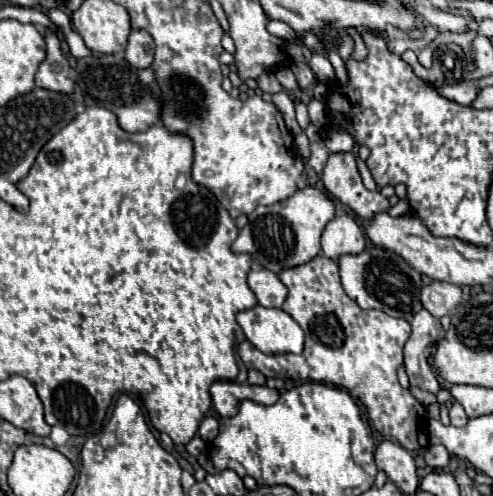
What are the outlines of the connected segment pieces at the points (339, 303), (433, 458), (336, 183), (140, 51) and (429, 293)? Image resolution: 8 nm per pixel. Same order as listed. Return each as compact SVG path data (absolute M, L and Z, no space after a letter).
M316 255L304 265L284 269L280 273L282 283L288 287L288 297L282 309L286 309L288 315L294 317L298 325L302 325L306 333L304 351L300 355L294 353L278 353L278 355L266 355L258 351L250 341L242 341L238 347L238 355L244 361L248 369L256 369L264 373L266 377L278 377L278 379L292 379L292 381L322 381L330 385L338 385L358 401L364 403L370 421L378 433L384 437L394 437L398 443L408 451L418 451L418 437L420 437L420 449L428 447L428 417L426 407L414 399L414 395L404 389L398 383L398 367L402 365L402 347L406 339L410 337L410 323L406 319L396 319L386 315L378 309L362 309L358 303L354 303L346 291L342 291L340 275L338 275L338 263L334 259L326 259L324 255Z
M430 445L426 449L426 453L424 453L424 459L426 459L428 467L432 467L432 469L440 467L440 469L444 469L448 465L448 461L450 461L450 455L448 455L446 447L442 447L442 445Z
M330 153L322 171L326 191L348 205L360 219L374 219L376 213L390 211L390 201L380 191L368 191L356 169L356 157L348 153Z
M132 29L128 37L128 47L126 47L126 59L130 65L144 69L150 67L150 59L154 57L154 41L146 31L142 29Z
M434 281L432 285L426 285L422 289L422 305L428 309L434 317L444 317L450 311L456 309L456 305L462 299L462 291L458 285L452 283L440 283Z

